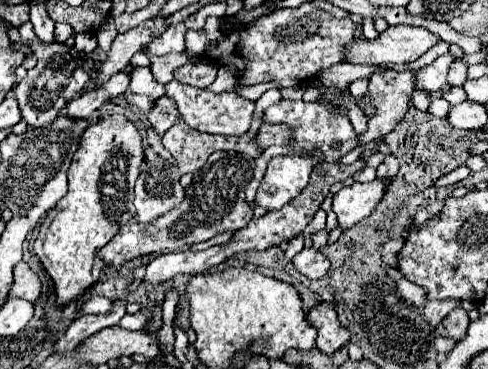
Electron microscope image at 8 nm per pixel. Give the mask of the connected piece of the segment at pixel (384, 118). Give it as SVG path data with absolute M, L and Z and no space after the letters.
M413 70L381 72L369 80L369 98L375 114L369 116L367 130L357 136L357 146L367 146L397 126L407 110L413 88Z

